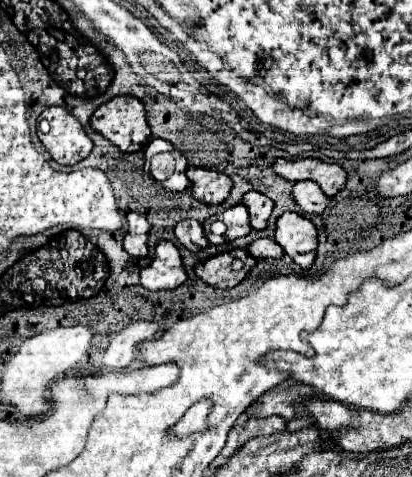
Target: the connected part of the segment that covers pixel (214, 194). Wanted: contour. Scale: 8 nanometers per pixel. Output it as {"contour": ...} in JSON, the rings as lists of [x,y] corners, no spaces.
{"contour":[[[191,166],[187,170],[189,180],[191,180],[191,194],[205,202],[205,204],[223,204],[229,198],[233,180],[227,174],[215,172],[215,170],[205,170],[205,168],[195,168]]]}

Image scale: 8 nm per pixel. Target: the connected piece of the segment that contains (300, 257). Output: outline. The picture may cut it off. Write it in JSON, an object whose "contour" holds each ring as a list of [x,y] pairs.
{"contour":[[[285,212],[277,220],[275,238],[281,248],[297,262],[301,268],[311,268],[315,262],[315,250],[317,250],[317,228],[309,218],[297,212]]]}

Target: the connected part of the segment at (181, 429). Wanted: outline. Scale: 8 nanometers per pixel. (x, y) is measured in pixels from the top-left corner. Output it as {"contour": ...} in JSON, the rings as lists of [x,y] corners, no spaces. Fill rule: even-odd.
{"contour":[[[201,400],[197,402],[193,408],[187,410],[187,414],[183,416],[183,420],[177,424],[177,428],[173,428],[173,436],[181,434],[187,436],[187,432],[203,432],[205,430],[205,416],[209,414],[209,400]]]}

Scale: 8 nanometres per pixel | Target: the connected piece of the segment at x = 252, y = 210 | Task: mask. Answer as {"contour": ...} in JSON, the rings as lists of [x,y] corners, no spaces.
{"contour":[[[247,192],[243,198],[243,204],[247,206],[249,214],[251,214],[251,226],[255,230],[263,230],[269,222],[269,216],[273,212],[273,200],[259,194],[259,192]]]}

